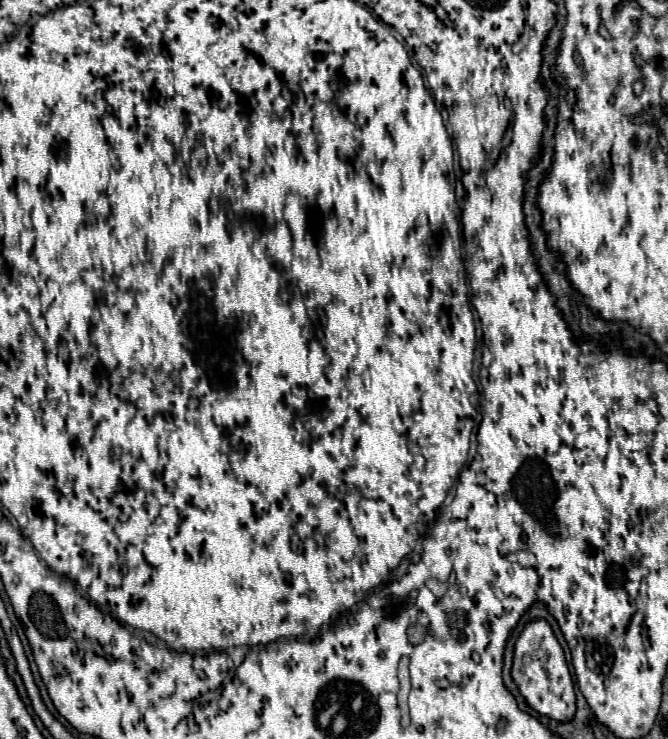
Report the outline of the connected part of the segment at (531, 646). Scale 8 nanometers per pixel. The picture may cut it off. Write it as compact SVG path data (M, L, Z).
M532 621L524 627L522 635L516 641L514 663L512 663L512 679L526 699L528 707L538 711L540 715L554 721L570 721L576 713L576 697L572 677L564 659L564 651L556 641L550 625L546 621Z

